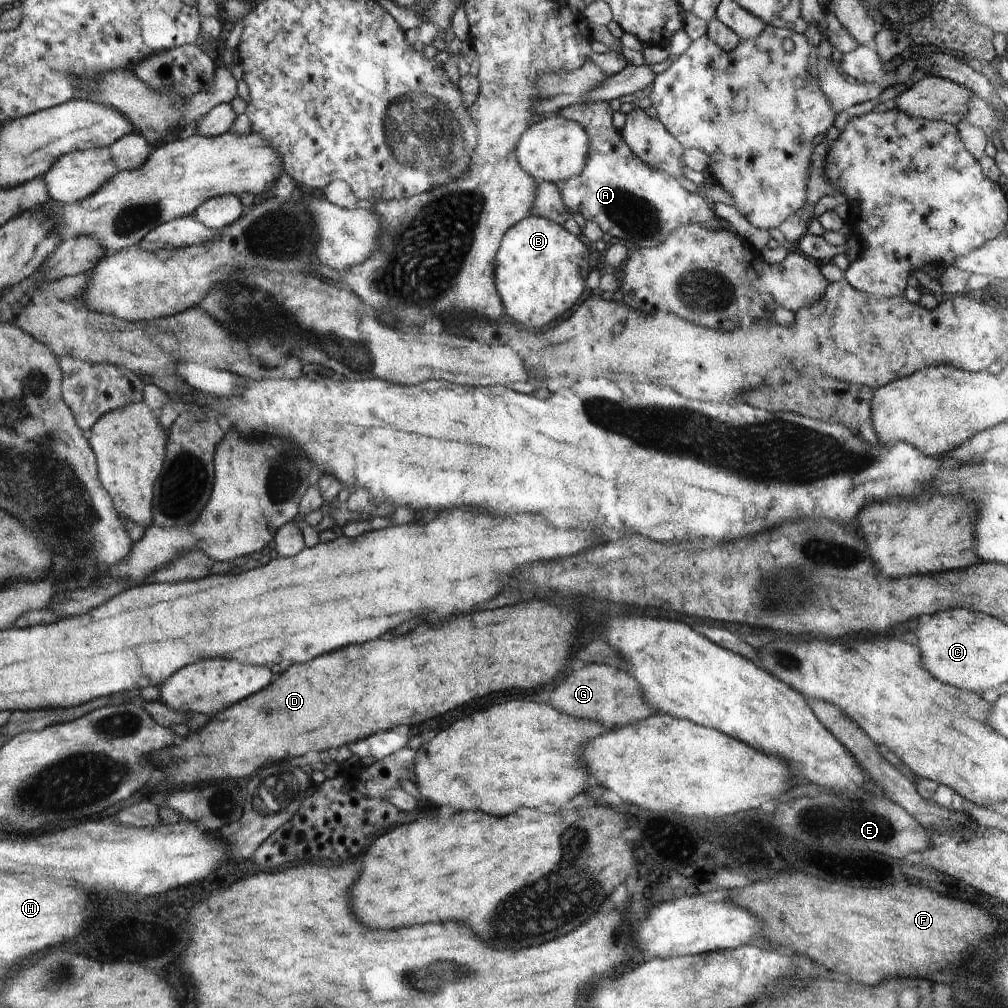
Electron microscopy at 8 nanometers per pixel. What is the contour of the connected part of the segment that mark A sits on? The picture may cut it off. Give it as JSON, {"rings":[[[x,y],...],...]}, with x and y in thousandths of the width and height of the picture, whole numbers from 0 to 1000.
{"rings":[[[604,100],[572,102],[556,108],[555,114],[575,123],[586,140],[579,171],[555,183],[560,202],[567,212],[575,210],[582,219],[593,222],[598,231],[606,232],[609,239],[619,240],[626,246],[653,244],[675,224],[692,222],[702,228],[715,225],[696,192],[679,188],[668,175],[639,163],[623,147],[617,131],[607,122]]]}

